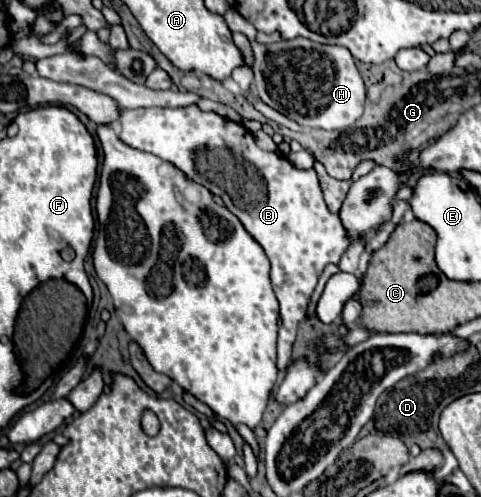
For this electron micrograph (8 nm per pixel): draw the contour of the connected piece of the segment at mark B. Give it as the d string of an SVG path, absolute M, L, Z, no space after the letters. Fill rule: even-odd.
M197 106L125 110L125 112L121 112L121 136L119 138L131 148L155 154L161 160L167 160L167 162L175 164L191 180L203 184L215 196L221 196L227 210L233 212L241 220L245 230L263 246L263 250L265 250L265 254L269 256L269 262L271 262L273 292L275 292L275 296L277 296L277 300L281 304L281 322L283 322L283 326L279 328L277 368L285 370L289 366L289 360L291 360L291 350L293 350L297 326L305 318L309 298L311 298L311 294L313 294L313 290L317 286L317 280L319 280L323 268L327 264L339 264L341 254L353 242L353 238L345 230L339 214L335 214L335 212L331 212L327 208L317 172L313 168L309 168L309 170L295 168L283 156L279 158L275 152L261 150L255 144L251 132L243 124L227 120L227 118L215 114L215 112L201 112ZM197 152L203 152L201 170L199 170Z

